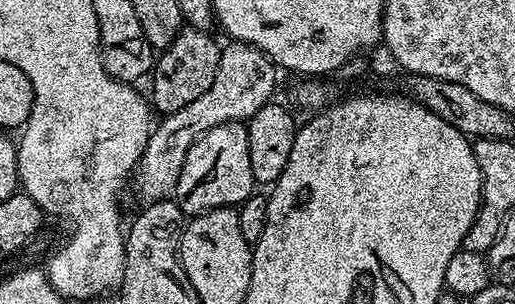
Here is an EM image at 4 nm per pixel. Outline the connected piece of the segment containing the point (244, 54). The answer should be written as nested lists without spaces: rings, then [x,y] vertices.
[[[244,42],[227,43],[221,49],[218,76],[214,76],[214,84],[210,84],[210,89],[202,92],[198,100],[186,104],[186,108],[178,108],[178,112],[161,117],[148,138],[136,174],[136,190],[140,193],[141,203],[151,204],[171,199],[176,193],[186,152],[190,152],[192,145],[210,128],[227,122],[244,122],[252,118],[258,108],[273,101],[276,74],[276,63],[256,46]]]

